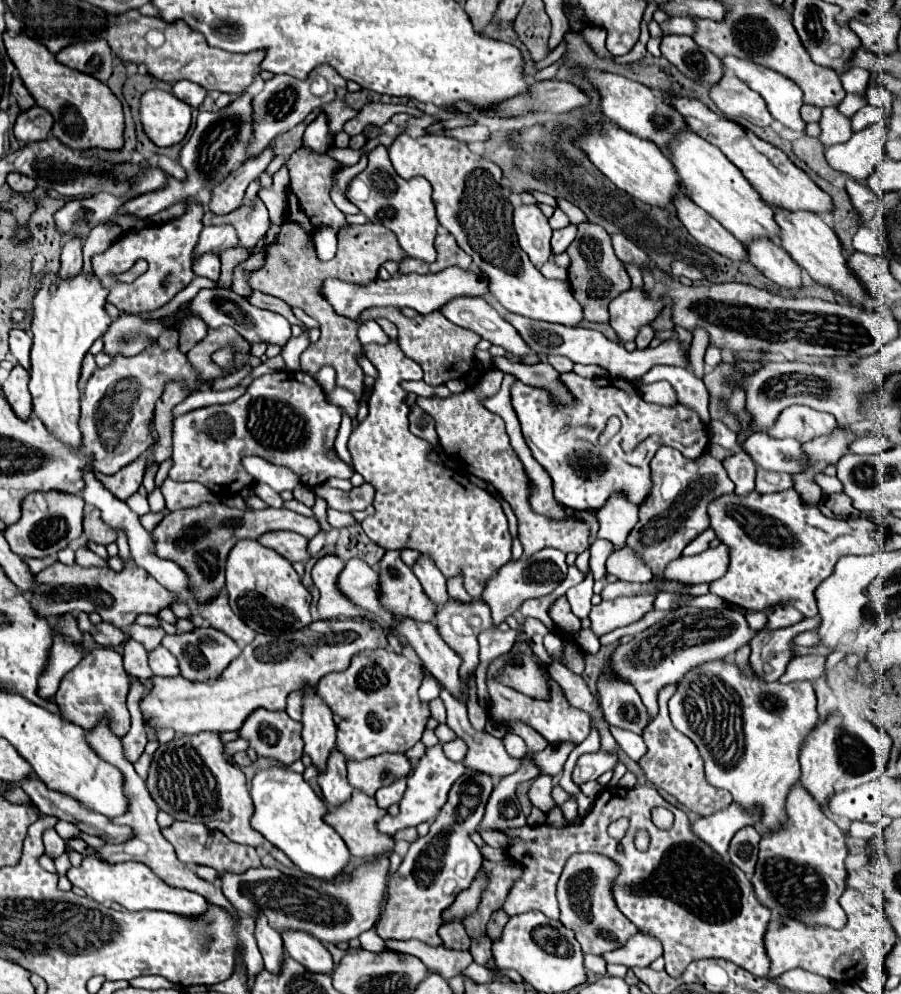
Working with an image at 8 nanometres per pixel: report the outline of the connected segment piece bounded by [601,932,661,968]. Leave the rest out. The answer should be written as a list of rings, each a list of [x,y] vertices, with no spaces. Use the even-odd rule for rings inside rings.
[[[637,932],[623,948],[601,954],[601,958],[607,964],[623,964],[627,968],[649,966],[659,956],[661,956],[661,944],[655,938],[643,936],[641,932]]]

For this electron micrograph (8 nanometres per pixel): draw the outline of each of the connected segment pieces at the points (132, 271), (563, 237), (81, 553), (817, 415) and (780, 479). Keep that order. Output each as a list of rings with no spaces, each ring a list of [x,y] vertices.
[[[139,260],[127,272],[123,272],[121,276],[119,276],[119,280],[123,280],[123,282],[131,282],[131,280],[135,280],[137,276],[141,276],[145,270],[148,268],[148,263],[145,260]]]
[[[569,224],[561,230],[553,230],[553,238],[551,238],[551,248],[553,248],[553,254],[559,254],[559,252],[565,252],[567,246],[573,242],[577,234],[577,226],[575,224]]]
[[[85,544],[75,550],[75,562],[77,562],[79,566],[105,566],[105,560],[101,560],[101,558],[99,558],[95,552],[91,552]]]
[[[791,406],[781,412],[779,420],[767,430],[767,434],[773,438],[795,438],[803,444],[819,436],[829,436],[835,428],[835,416],[809,406]]]
[[[763,468],[757,470],[757,486],[755,492],[759,494],[773,494],[791,488],[791,476],[789,474],[777,474],[777,472],[763,472]]]

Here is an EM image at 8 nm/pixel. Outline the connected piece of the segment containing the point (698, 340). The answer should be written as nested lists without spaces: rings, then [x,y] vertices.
[[[695,328],[693,330],[693,342],[691,342],[691,348],[689,348],[689,366],[691,366],[691,372],[697,378],[701,378],[705,374],[703,356],[705,356],[707,344],[709,344],[709,334],[703,328]]]

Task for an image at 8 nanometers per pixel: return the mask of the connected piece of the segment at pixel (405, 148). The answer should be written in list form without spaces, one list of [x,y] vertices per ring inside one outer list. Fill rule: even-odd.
[[[399,134],[389,146],[389,156],[401,178],[409,180],[423,176],[431,182],[439,224],[447,228],[457,244],[471,256],[473,264],[487,278],[491,296],[509,312],[565,326],[577,326],[577,322],[583,320],[581,308],[565,282],[545,278],[517,244],[511,222],[513,206],[507,202],[509,192],[497,182],[493,172],[485,168],[483,158],[473,154],[465,142],[439,134],[425,134],[419,138]]]

